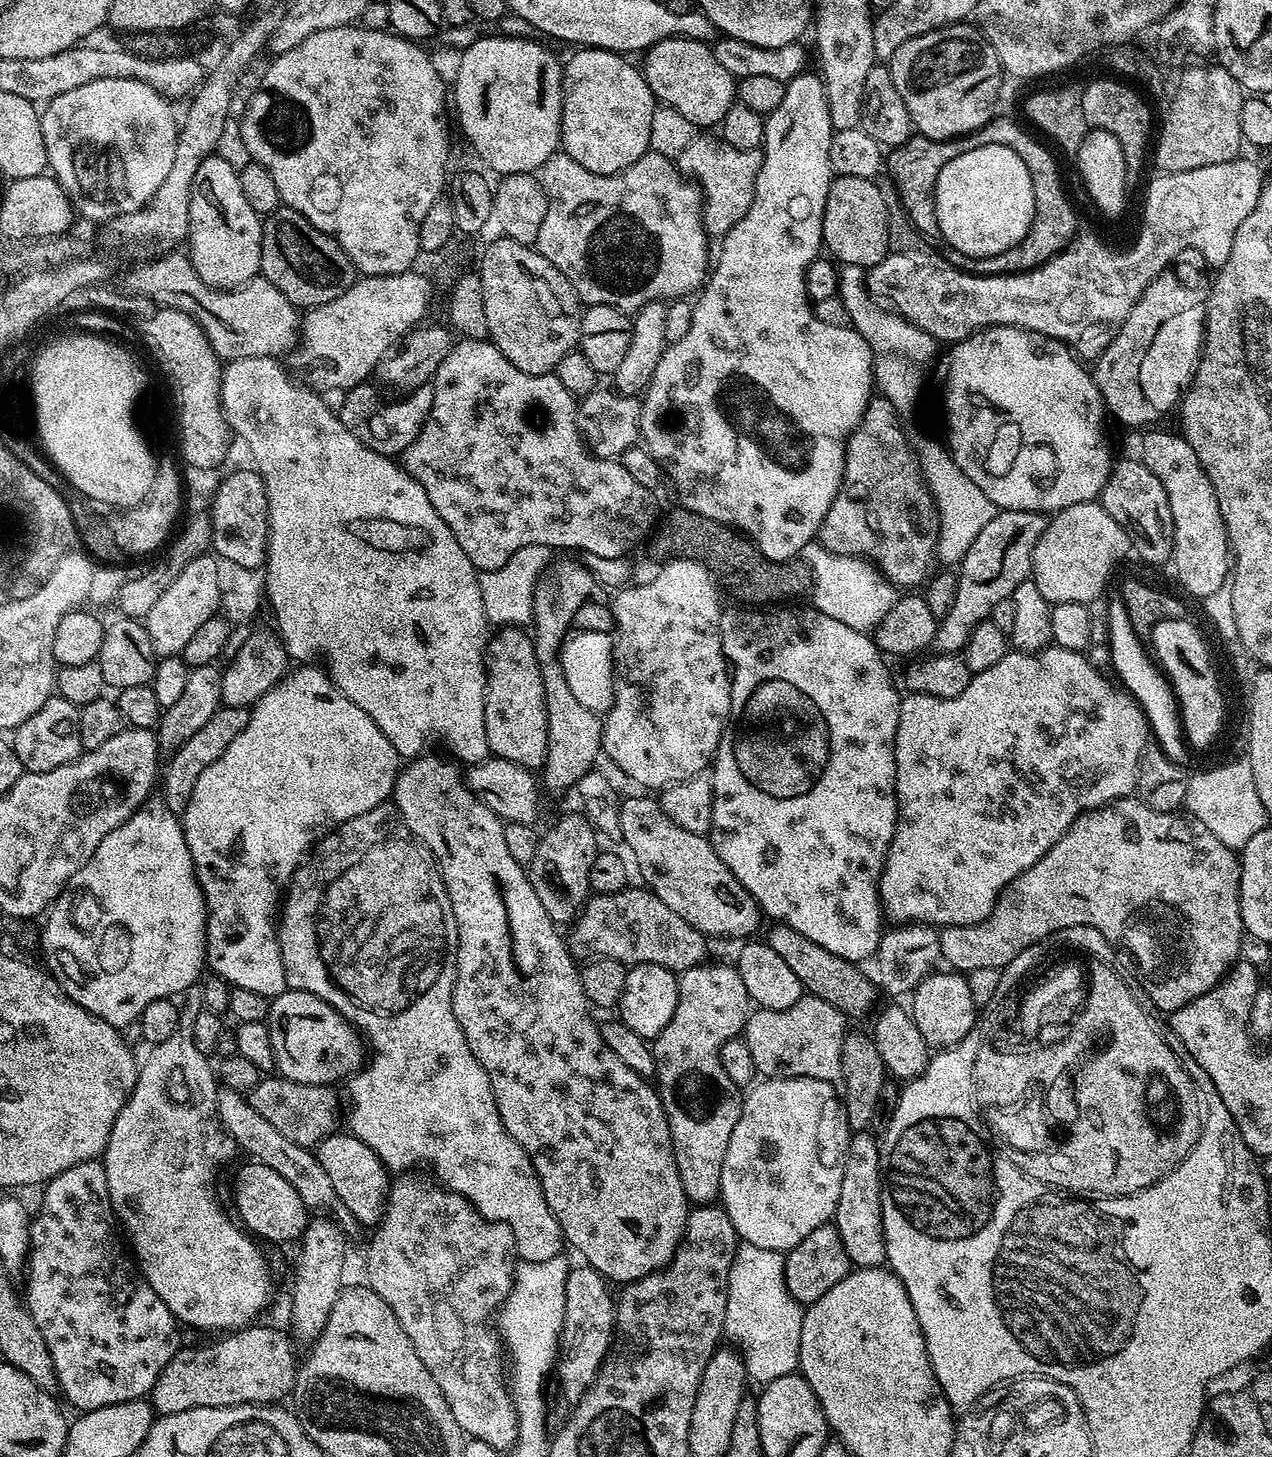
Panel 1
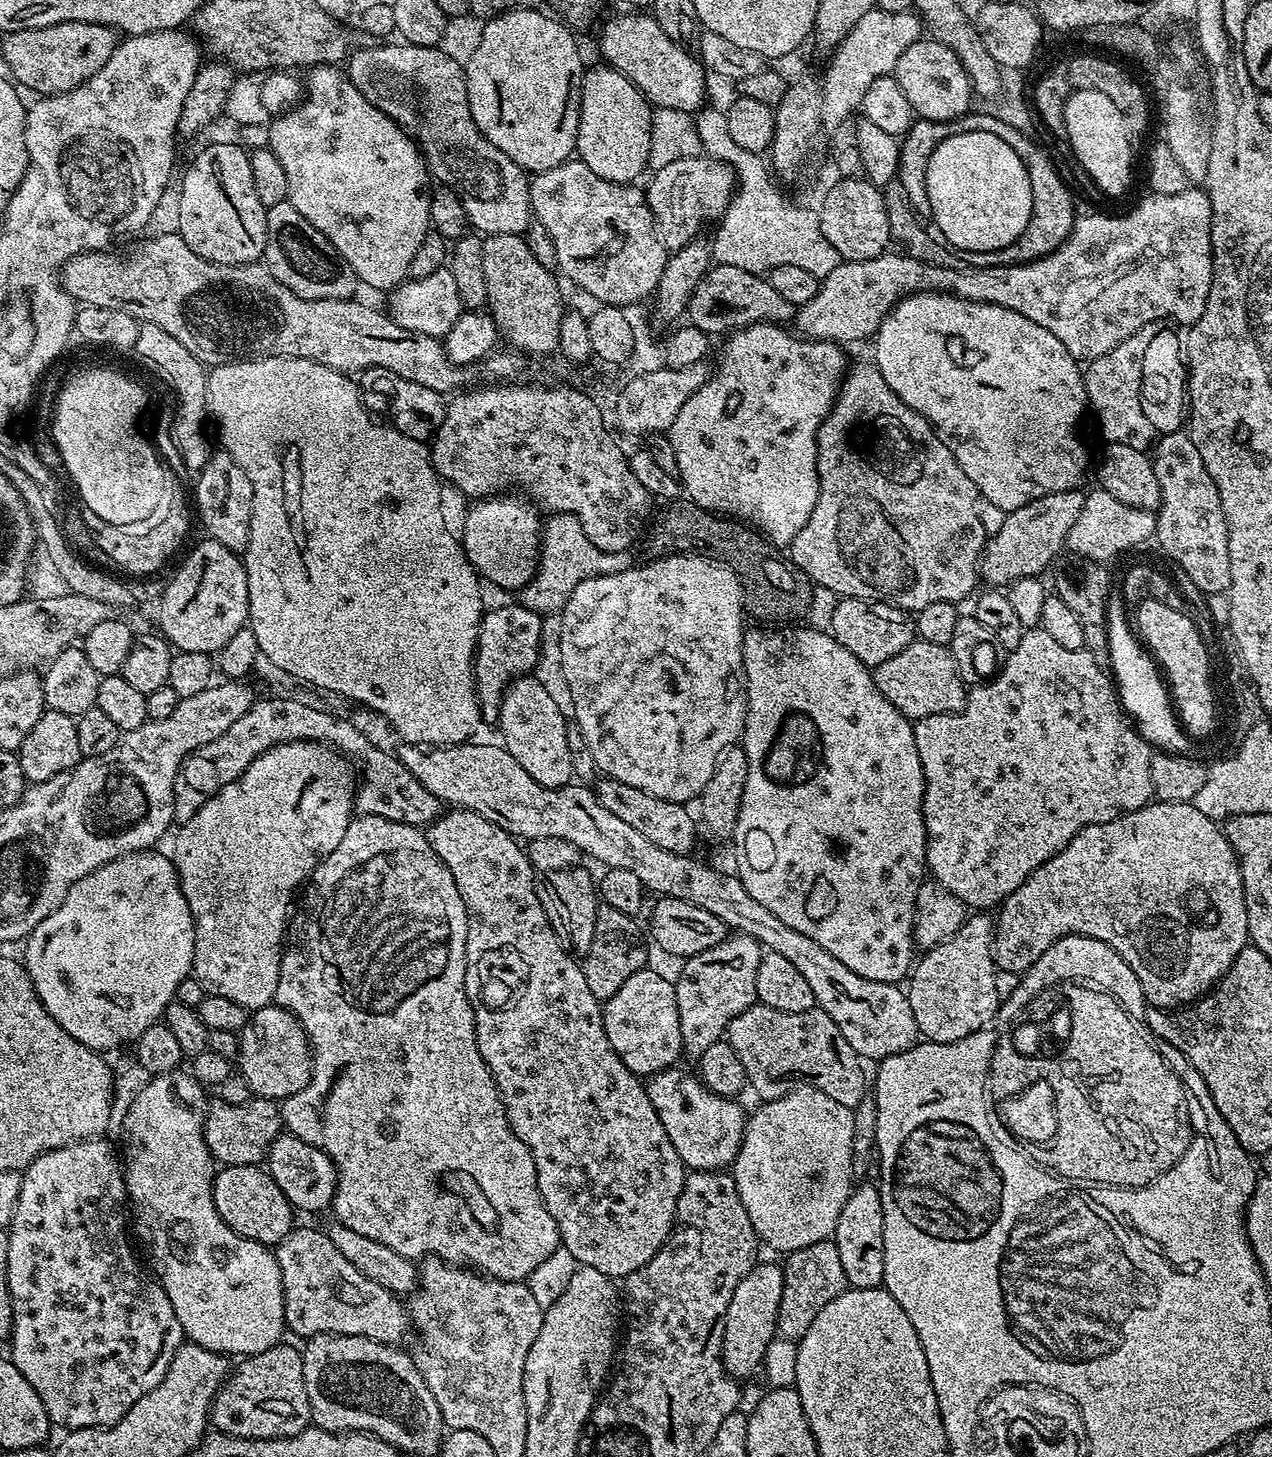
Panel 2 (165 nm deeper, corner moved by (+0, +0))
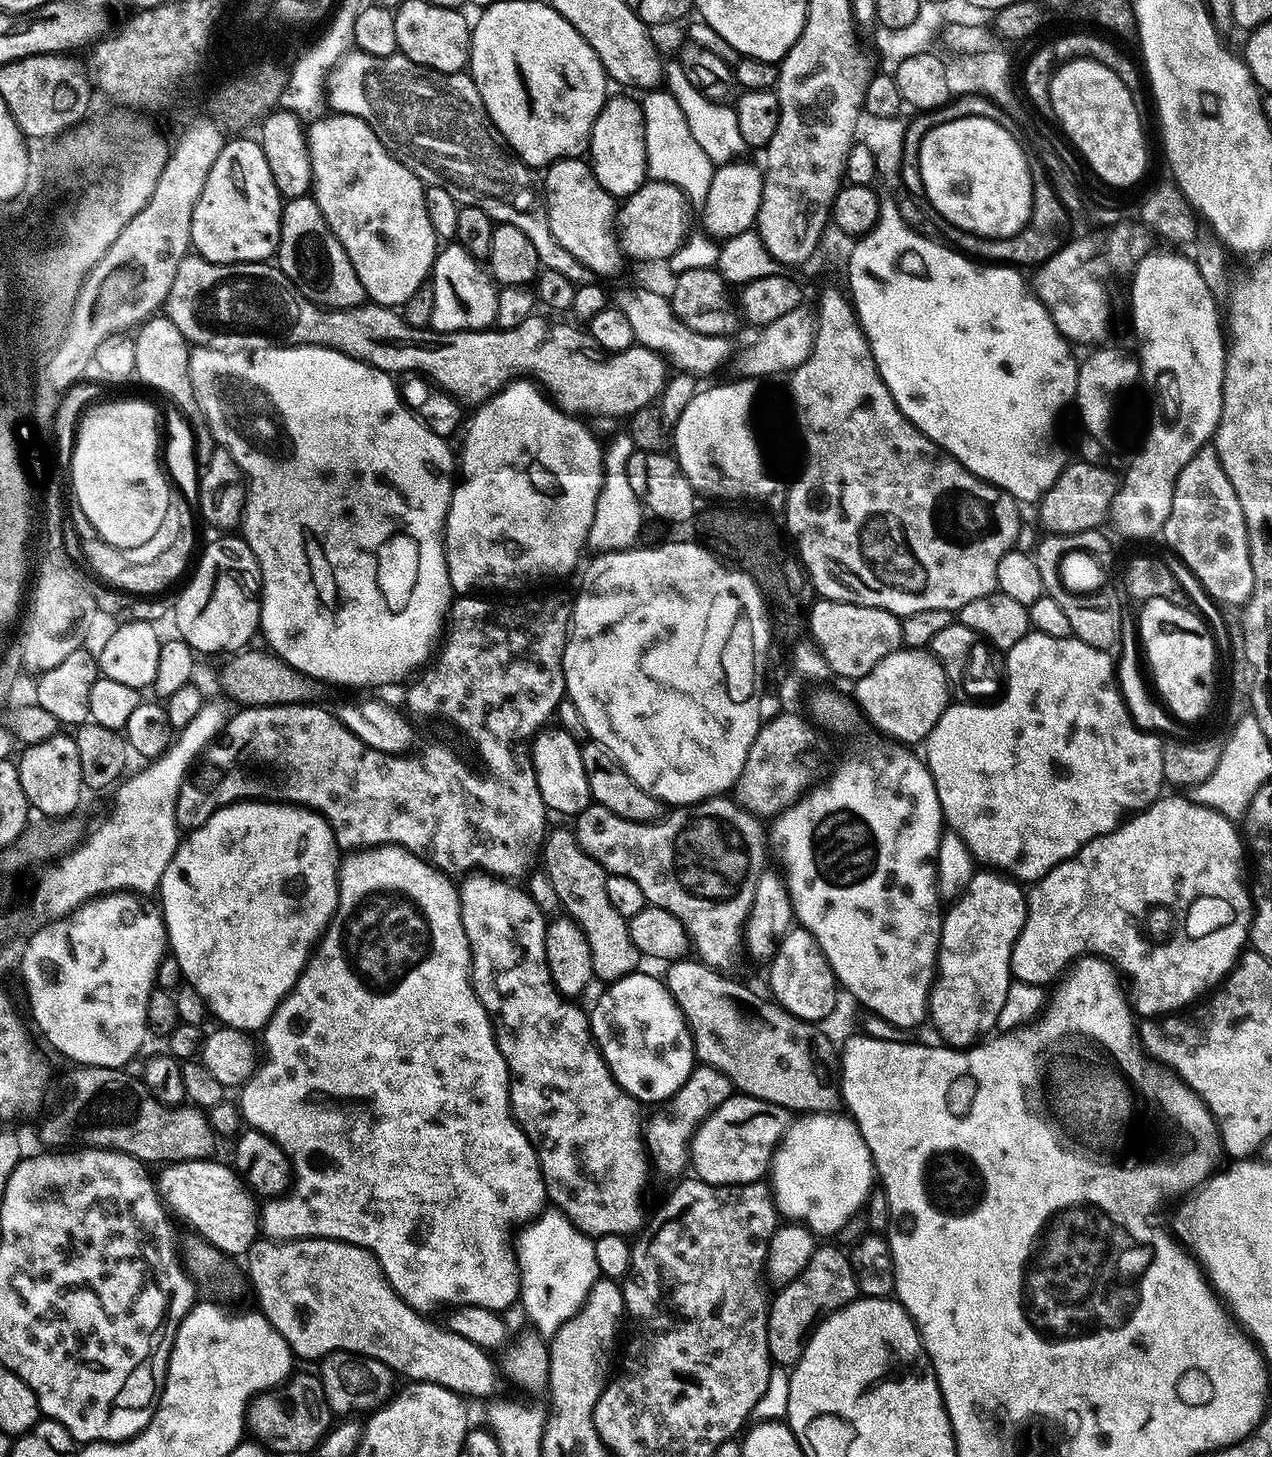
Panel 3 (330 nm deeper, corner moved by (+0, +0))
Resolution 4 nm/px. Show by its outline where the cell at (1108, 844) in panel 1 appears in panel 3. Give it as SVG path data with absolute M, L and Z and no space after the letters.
M1161 795L1160 799L1155 800L1149 808L1142 808L1139 812L1129 815L1112 832L1107 832L1090 842L1086 842L1086 846L1082 846L1082 850L1078 850L1066 862L1054 866L1054 870L1047 872L1041 880L1035 881L1027 889L1028 909L1026 910L1026 922L1014 942L1012 957L1010 958L1012 975L1015 979L1027 984L1048 986L1071 965L1073 960L1085 954L1102 956L1105 960L1111 960L1127 979L1128 976L1132 979L1130 1003L1135 1015L1140 1018L1163 1018L1169 1014L1175 1014L1187 1009L1189 1005L1199 1001L1205 993L1215 989L1227 977L1224 975L1235 966L1236 955L1243 950L1244 944L1246 948L1249 943L1252 927L1252 914L1254 911L1252 894L1249 885L1240 881L1240 871L1244 868L1244 860L1246 864L1246 845L1237 825L1233 821L1206 806L1195 804L1193 800L1188 799L1187 795L1168 795Z

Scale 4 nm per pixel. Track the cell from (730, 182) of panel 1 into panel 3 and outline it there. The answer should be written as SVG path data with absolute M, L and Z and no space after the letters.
M645 179L634 194L623 197L618 208L618 239L625 257L636 260L667 262L690 235L688 229L690 201L685 192L670 182Z

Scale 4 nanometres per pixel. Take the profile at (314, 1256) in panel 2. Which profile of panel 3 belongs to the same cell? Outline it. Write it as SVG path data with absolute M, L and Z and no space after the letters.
M305 1236L295 1240L269 1240L267 1238L258 1238L248 1247L246 1253L246 1261L248 1260L248 1280L252 1283L252 1288L256 1291L256 1300L259 1311L263 1312L265 1318L276 1327L278 1334L282 1334L282 1338L286 1338L286 1342L292 1348L293 1353L297 1357L300 1356L304 1360L316 1360L331 1356L333 1352L350 1352L354 1356L369 1356L378 1362L382 1362L397 1377L405 1376L403 1379L408 1382L430 1382L442 1386L451 1392L459 1392L465 1398L471 1396L488 1396L491 1397L492 1391L496 1388L496 1372L498 1376L498 1368L492 1365L492 1360L485 1349L480 1348L474 1342L470 1342L466 1338L462 1338L462 1334L454 1334L443 1323L435 1324L425 1313L419 1312L416 1308L409 1308L407 1302L403 1300L390 1286L390 1282L384 1277L384 1271L380 1263L374 1258L374 1254L370 1254L365 1248L359 1248L353 1244L347 1244L341 1240L327 1240L326 1238L314 1238L313 1236Z

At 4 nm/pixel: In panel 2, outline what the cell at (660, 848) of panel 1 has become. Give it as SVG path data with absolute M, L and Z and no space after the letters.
M607 778L597 779L594 784L594 791L596 793L596 797L598 798L598 802L602 806L606 806L606 810L610 810L610 814L614 814L616 817L622 818L622 822L626 822L634 830L640 831L641 834L643 834L643 836L645 836L646 839L648 839L650 842L654 842L654 846L662 846L662 850L670 850L671 852L678 852L681 854L688 854L693 851L691 848L692 848L692 843L694 843L696 840L695 832L696 832L697 821L694 819L694 816L693 816L694 821L692 821L691 814L687 812L689 809L685 807L685 805L675 804L674 802L670 802L669 800L659 800L658 798L654 798L654 794L646 794L642 790L634 790L634 786L626 786L626 782L618 782L617 780L610 780Z

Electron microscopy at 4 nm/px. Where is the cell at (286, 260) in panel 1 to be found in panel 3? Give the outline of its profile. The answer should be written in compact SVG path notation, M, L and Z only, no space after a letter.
M311 195L284 200L280 210L280 245L276 248L278 266L296 285L301 296L310 298L322 308L357 308L366 297L350 258L338 238L329 230Z

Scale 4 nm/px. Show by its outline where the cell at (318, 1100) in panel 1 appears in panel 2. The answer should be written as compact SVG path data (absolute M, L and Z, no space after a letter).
M216 1098L209 1103L208 1112L204 1115L204 1141L210 1150L213 1161L220 1166L260 1166L265 1163L268 1148L282 1135L284 1117L282 1108L277 1101L253 1098L241 1105L231 1105L221 1098Z

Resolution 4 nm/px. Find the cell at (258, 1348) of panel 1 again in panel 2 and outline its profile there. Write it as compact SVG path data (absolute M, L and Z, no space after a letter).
M281 1342L274 1345L270 1350L262 1350L262 1354L241 1359L236 1369L231 1369L230 1375L225 1379L216 1391L216 1398L212 1401L212 1411L210 1413L210 1424L215 1431L224 1432L227 1436L237 1436L238 1438L250 1438L251 1440L273 1440L274 1438L286 1438L287 1436L297 1436L302 1430L306 1430L312 1424L312 1411L310 1410L310 1398L306 1394L306 1378L302 1374L302 1352L299 1347L291 1348L288 1342Z

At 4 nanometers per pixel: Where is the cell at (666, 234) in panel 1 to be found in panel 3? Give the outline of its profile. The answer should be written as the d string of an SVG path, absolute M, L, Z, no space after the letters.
M584 158L555 160L548 165L543 176L542 203L548 209L548 221L554 238L558 238L558 242L597 277L614 275L626 263L618 239L617 197L602 190L592 172L591 163Z

